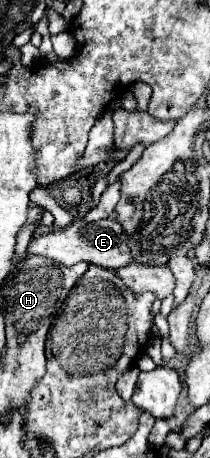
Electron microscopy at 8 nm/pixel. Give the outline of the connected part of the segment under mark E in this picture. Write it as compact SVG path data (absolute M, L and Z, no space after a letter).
M74 220L66 228L34 236L26 252L52 258L66 266L72 266L78 262L88 262L88 264L102 266L108 270L116 270L116 268L122 268L132 262L130 248L128 248L128 236L124 234L122 226L116 224L114 220L98 220L98 222L90 222L90 224L82 224L82 220Z

